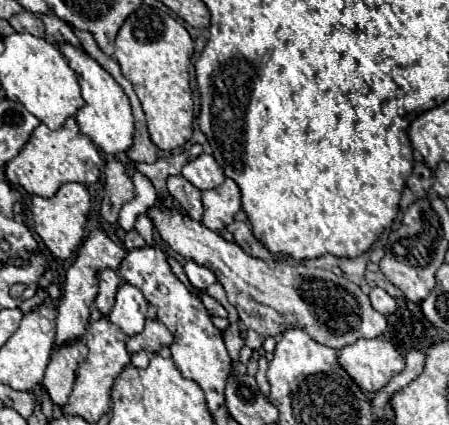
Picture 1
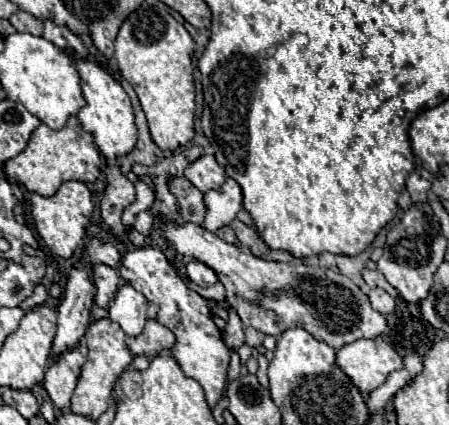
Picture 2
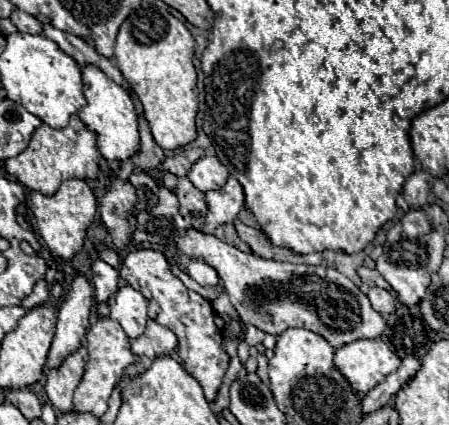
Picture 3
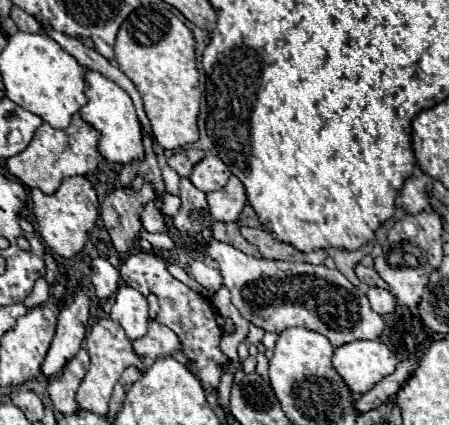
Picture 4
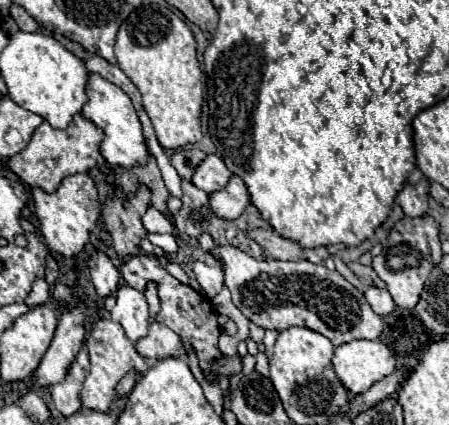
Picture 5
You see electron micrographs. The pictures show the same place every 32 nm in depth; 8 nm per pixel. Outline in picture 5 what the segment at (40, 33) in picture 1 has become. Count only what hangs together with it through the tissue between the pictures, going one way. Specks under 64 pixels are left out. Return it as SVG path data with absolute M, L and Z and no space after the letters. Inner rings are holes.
M12 4L12 8L10 8L10 16L14 18L14 22L18 24L18 28L20 28L22 32L38 32L38 30L40 30L38 22L36 22L30 14L26 14L26 10L24 10L22 6Z

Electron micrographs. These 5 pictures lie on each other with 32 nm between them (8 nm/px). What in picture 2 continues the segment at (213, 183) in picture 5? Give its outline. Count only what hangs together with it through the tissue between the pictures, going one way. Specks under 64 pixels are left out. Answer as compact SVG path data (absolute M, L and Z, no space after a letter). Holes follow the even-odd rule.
M204 154L200 156L196 162L192 162L186 170L184 176L200 190L200 192L208 192L208 190L216 190L224 184L226 180L226 172L224 168L220 170L220 164L216 162L216 158L212 154ZM222 176L222 182L220 182Z

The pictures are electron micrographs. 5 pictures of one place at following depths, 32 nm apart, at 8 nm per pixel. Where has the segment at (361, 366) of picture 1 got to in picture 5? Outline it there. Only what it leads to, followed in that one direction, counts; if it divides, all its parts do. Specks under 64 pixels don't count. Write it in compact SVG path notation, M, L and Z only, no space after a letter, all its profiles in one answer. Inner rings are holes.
M352 340L334 350L334 370L352 394L362 394L396 370L396 358L380 340Z

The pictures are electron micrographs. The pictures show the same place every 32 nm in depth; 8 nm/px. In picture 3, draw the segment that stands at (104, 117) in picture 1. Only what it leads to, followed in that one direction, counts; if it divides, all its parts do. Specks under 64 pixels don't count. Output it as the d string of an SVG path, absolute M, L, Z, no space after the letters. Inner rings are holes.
M84 64L80 66L80 70L82 70L82 84L84 84L84 96L86 96L86 106L80 108L78 112L80 120L84 122L88 130L96 134L98 150L108 162L126 160L138 150L138 142L140 142L136 110L134 110L130 94L92 64Z

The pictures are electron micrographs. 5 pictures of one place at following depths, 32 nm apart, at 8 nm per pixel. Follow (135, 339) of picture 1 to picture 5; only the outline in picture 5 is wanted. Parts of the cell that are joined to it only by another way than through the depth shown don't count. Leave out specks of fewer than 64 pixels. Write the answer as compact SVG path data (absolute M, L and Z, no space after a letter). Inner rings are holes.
M152 322L148 328L148 336L140 338L134 346L136 346L136 352L148 360L160 360L168 356L186 354L178 334L174 334L168 326L158 322Z

